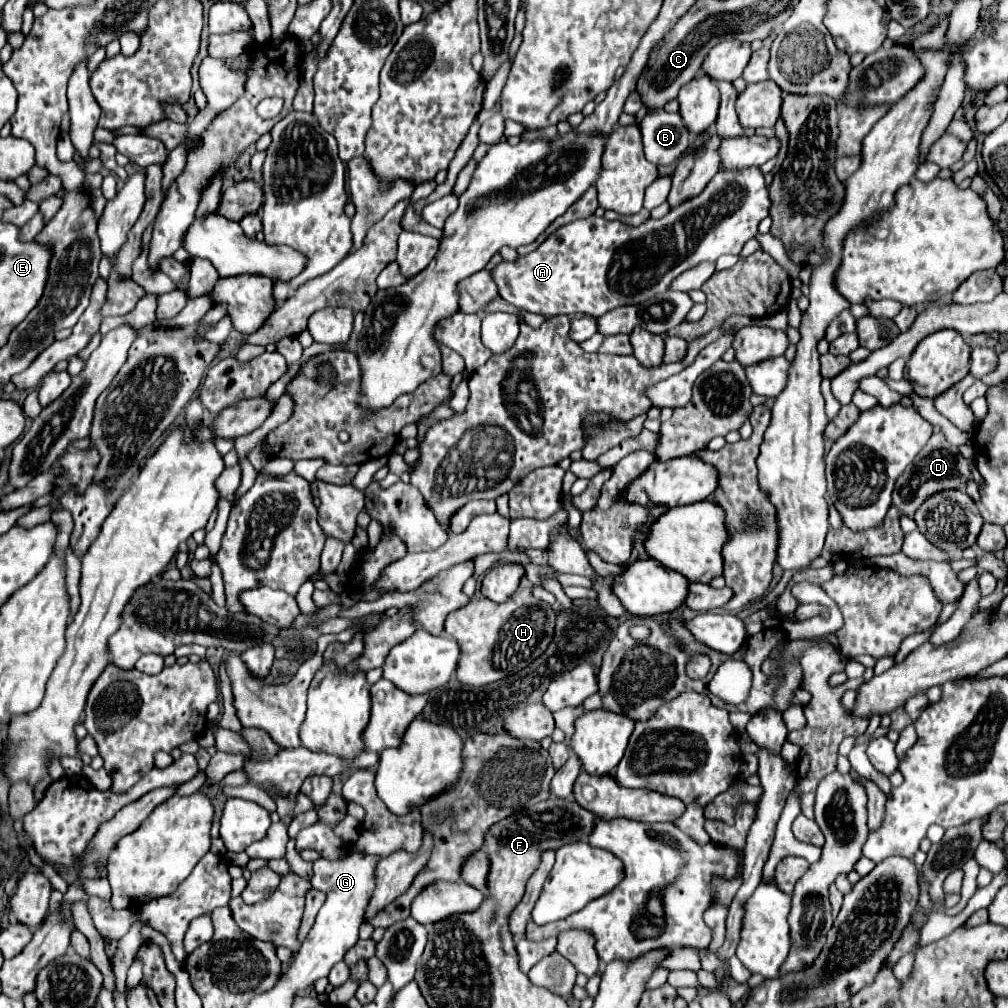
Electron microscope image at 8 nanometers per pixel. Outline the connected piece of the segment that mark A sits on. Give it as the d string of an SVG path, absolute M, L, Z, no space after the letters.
M748 167L740 171L720 169L698 197L678 205L662 219L648 219L640 227L630 227L620 221L606 221L596 215L572 221L556 229L530 255L518 257L518 261L514 263L508 261L498 263L492 269L492 277L498 285L500 295L508 303L524 311L542 313L546 317L570 315L570 313L588 313L592 317L600 317L610 309L622 305L638 305L668 291L672 279L676 279L682 271L692 269L702 261L716 261L720 255L726 253L738 255L742 245L756 235L758 223L770 215L768 209L770 209L768 187L758 167Z

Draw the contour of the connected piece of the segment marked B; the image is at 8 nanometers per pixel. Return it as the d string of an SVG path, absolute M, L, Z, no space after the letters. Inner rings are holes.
M648 113L640 123L646 159L654 165L674 165L690 145L690 133L680 113Z

